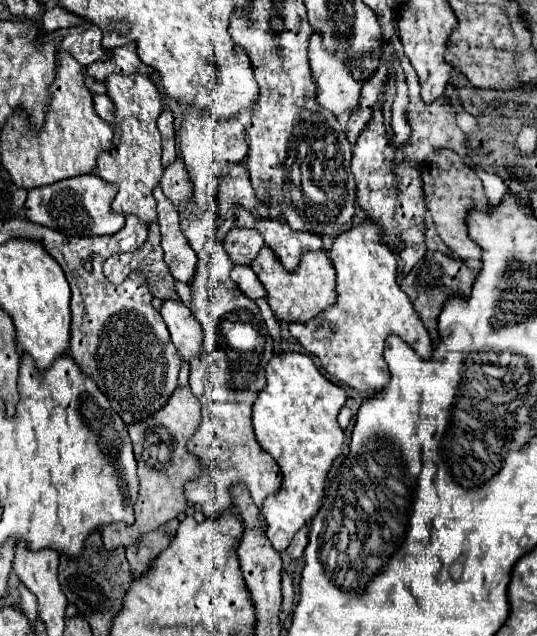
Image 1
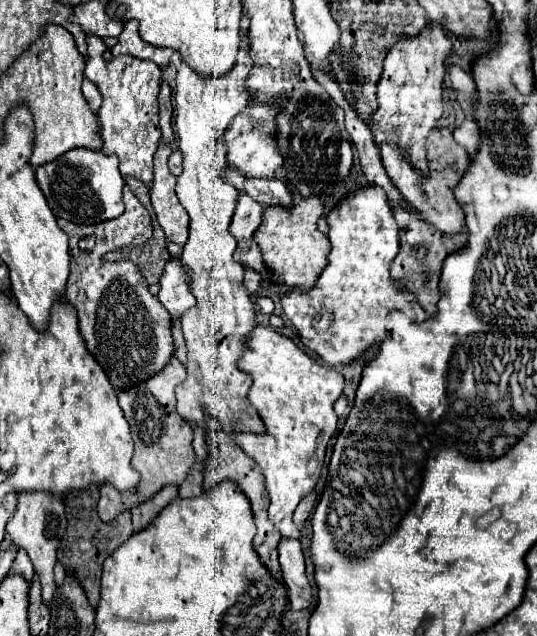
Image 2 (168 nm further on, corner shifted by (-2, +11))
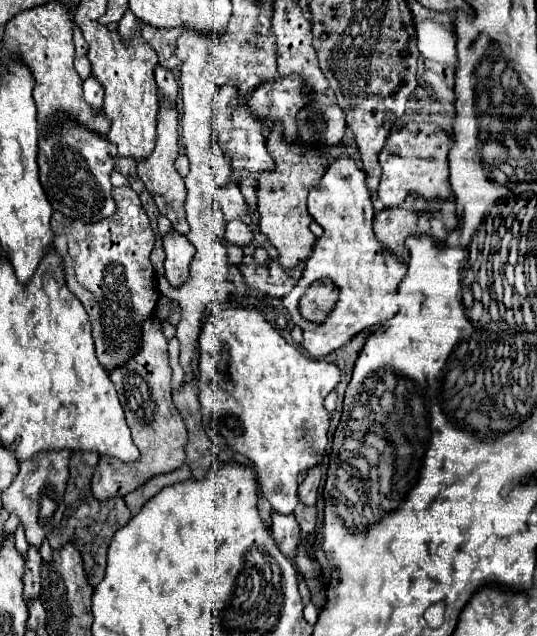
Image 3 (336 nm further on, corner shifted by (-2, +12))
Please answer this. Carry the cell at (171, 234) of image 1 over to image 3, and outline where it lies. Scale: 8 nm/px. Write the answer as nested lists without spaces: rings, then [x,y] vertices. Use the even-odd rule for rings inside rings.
[[[159,96],[159,114],[157,114],[157,142],[155,142],[155,150],[151,152],[151,156],[137,160],[137,176],[143,180],[145,188],[151,192],[159,212],[163,216],[167,216],[173,224],[173,228],[181,234],[189,232],[189,224],[185,220],[185,212],[183,212],[183,202],[187,196],[185,190],[185,182],[183,178],[177,174],[173,162],[179,156],[179,144],[177,144],[177,108],[175,104],[171,104],[167,98]]]

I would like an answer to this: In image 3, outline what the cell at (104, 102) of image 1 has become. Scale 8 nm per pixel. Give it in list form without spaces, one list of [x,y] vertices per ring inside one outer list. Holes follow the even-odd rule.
[[[87,78],[85,82],[83,82],[83,94],[85,94],[85,102],[89,104],[89,106],[93,106],[93,108],[101,108],[103,106],[103,96],[105,96],[105,92],[103,92],[103,86],[99,84],[99,80],[97,78]]]

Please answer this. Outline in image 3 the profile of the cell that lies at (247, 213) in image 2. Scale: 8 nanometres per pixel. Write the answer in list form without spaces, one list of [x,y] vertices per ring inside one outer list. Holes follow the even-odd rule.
[[[229,182],[229,184],[225,184],[225,186],[217,192],[215,202],[217,202],[219,212],[223,212],[223,216],[225,216],[227,222],[233,220],[233,218],[241,218],[243,222],[251,224],[253,216],[251,216],[249,210],[247,210],[245,198],[243,198],[243,194],[241,194],[237,182]]]

